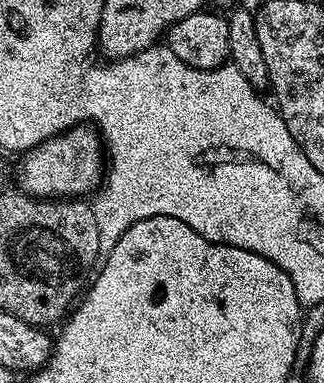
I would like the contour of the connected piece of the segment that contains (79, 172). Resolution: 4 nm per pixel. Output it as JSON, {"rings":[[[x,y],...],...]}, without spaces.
{"rings":[[[86,123],[72,125],[67,132],[41,141],[21,157],[21,192],[34,199],[82,199],[87,196],[85,193],[93,194],[104,181],[104,142],[97,128]]]}

